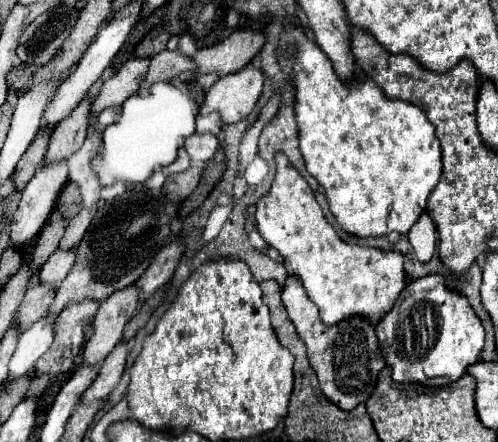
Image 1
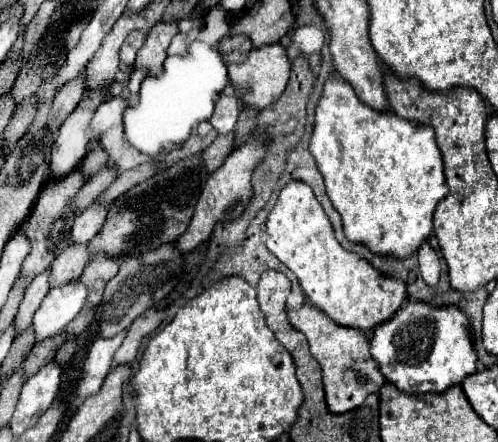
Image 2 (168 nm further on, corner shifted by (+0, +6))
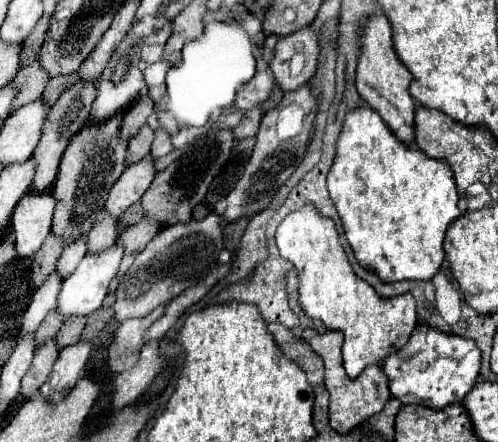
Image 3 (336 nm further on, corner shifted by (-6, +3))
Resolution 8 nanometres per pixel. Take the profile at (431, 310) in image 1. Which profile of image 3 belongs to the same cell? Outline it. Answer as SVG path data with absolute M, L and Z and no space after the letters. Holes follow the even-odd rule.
M418 326L410 336L406 348L390 354L382 364L388 376L388 386L394 398L402 404L422 404L426 408L442 410L450 404L462 404L464 396L476 384L480 374L480 350L474 340L462 336L448 336L440 330Z

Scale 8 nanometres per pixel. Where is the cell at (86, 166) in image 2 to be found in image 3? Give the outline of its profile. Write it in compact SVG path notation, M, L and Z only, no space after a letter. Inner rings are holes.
M150 96L140 98L126 114L124 118L124 126L122 126L122 134L126 136L134 136L148 120L148 116L154 112L154 100Z

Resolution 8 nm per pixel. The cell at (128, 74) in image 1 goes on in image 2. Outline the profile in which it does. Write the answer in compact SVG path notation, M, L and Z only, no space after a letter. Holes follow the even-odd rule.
M156 23L148 33L146 45L138 51L132 69L146 69L152 75L160 75L162 63L166 59L166 49L176 33L178 33L178 23Z

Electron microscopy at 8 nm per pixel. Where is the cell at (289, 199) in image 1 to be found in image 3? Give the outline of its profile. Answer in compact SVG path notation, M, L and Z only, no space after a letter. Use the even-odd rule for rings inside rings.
M308 204L284 218L276 230L276 244L284 260L292 262L298 272L298 306L302 312L312 320L320 320L326 330L344 334L342 356L348 378L358 378L370 364L382 364L390 352L408 342L418 326L414 298L396 296L384 300L360 280L346 258L332 220L318 216Z

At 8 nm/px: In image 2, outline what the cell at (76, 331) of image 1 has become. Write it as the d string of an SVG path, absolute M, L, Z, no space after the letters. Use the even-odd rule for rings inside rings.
M96 255L84 269L80 283L88 287L88 303L98 305L102 300L106 283L118 273L118 261L106 255Z

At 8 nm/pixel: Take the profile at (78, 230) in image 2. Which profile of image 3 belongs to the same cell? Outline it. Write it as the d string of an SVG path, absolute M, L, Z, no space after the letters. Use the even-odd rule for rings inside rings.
M150 154L142 160L138 160L136 164L130 164L122 172L122 176L114 184L114 188L110 190L110 198L106 202L106 212L112 216L122 216L122 212L130 204L134 204L142 198L142 194L152 184L154 176L156 176L156 168L154 168L154 158Z

